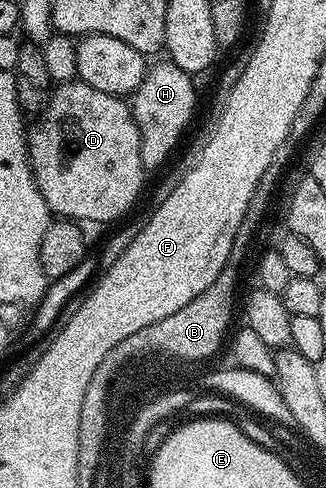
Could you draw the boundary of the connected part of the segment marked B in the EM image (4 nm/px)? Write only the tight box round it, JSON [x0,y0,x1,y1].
[147,264,239,362]

